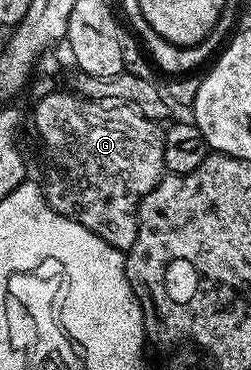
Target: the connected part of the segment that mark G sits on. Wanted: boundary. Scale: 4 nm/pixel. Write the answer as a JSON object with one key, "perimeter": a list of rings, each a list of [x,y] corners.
{"perimeter":[[[55,88],[34,102],[34,130],[46,153],[46,171],[40,177],[42,192],[47,204],[57,214],[76,220],[112,248],[128,252],[138,231],[138,206],[164,177],[163,131],[155,119],[146,118],[129,104],[84,98],[77,92],[67,90]]]}

